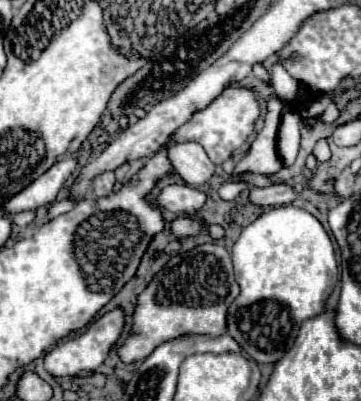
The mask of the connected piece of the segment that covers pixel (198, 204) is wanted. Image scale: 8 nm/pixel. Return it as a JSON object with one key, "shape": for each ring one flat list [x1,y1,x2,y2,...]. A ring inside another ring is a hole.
{"shape":[[167,185,157,195,157,205,177,213,177,215,195,215,205,205,207,195,199,189,187,185]]}

